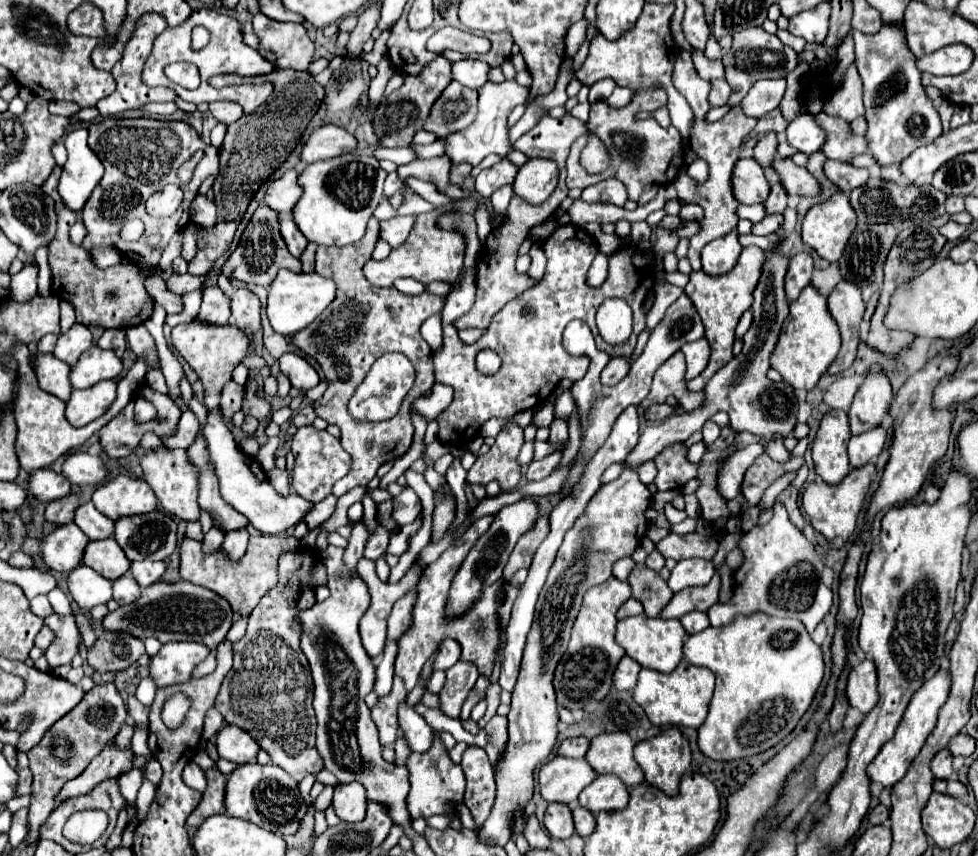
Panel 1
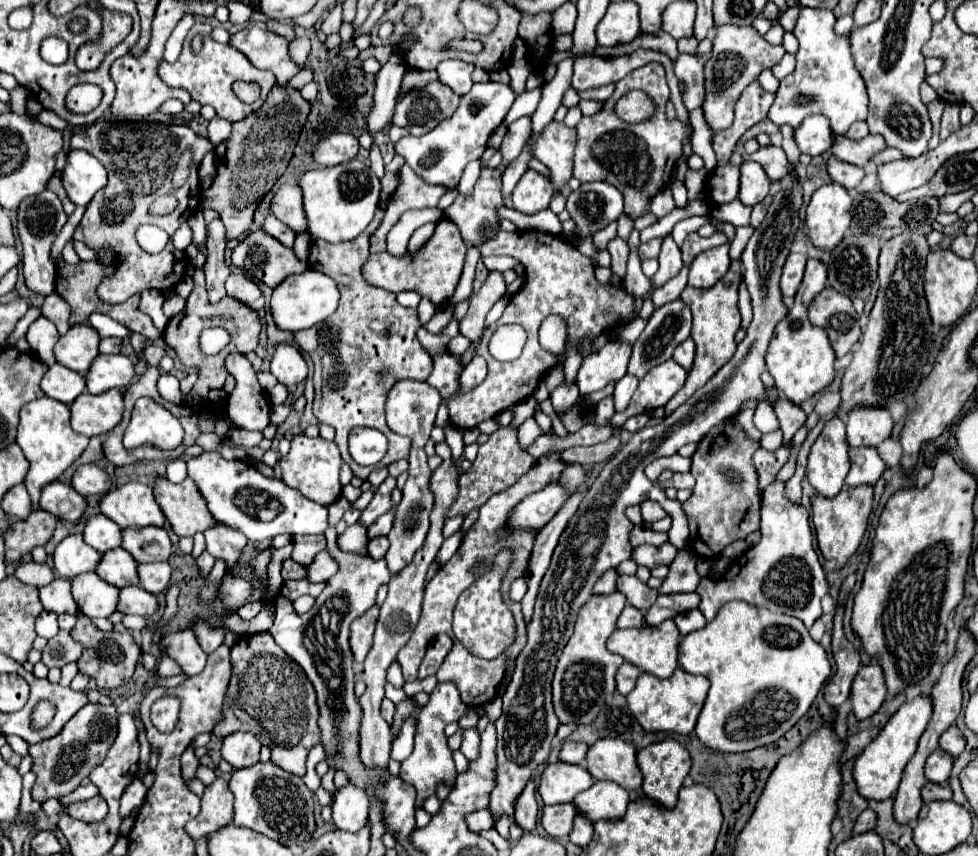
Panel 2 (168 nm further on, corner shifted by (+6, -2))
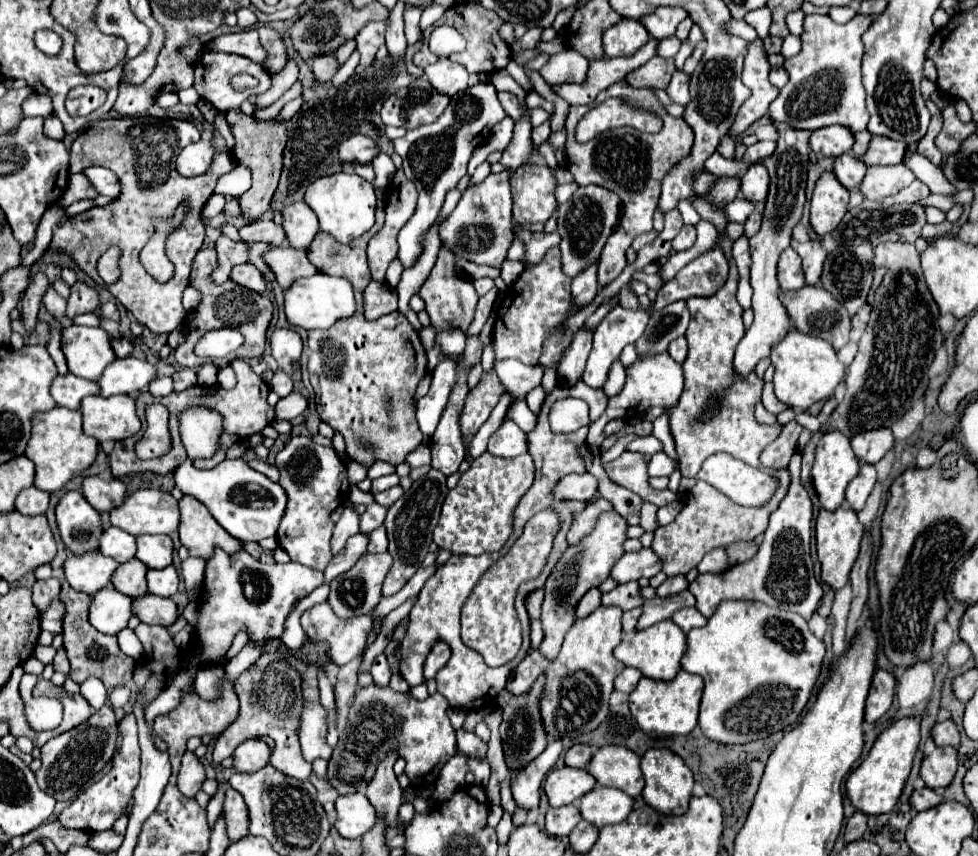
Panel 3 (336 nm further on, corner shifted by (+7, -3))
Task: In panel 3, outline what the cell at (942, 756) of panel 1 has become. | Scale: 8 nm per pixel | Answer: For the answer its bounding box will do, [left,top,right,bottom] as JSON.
[920,746,958,790]

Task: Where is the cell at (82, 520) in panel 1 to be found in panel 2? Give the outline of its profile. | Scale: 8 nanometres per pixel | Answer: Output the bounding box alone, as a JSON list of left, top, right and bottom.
[85,515,121,553]

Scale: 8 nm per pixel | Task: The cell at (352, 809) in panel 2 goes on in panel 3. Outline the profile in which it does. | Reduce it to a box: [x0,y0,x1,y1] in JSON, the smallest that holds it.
[334,792,376,838]

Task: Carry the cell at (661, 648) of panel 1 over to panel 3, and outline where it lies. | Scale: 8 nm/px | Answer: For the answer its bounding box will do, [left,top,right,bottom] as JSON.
[614,620,686,680]

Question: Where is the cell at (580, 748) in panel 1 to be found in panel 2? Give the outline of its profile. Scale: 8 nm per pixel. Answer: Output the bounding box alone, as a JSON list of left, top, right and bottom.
[559,741,589,763]

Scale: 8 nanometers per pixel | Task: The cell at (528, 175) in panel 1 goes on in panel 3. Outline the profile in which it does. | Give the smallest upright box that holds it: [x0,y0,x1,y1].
[510,166,556,226]

